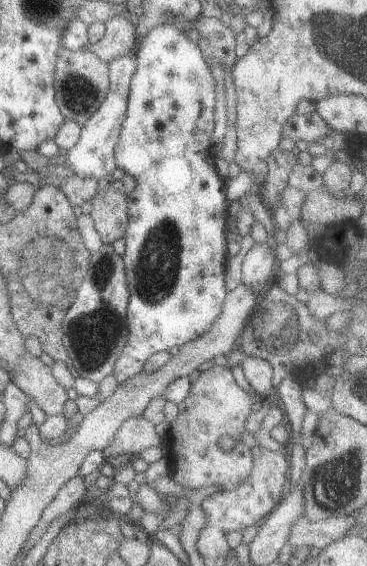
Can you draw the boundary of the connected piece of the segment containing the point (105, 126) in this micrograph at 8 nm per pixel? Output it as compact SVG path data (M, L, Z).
M129 54L113 58L108 62L108 90L106 96L95 110L95 113L80 126L78 140L64 152L65 160L61 166L69 167L70 175L80 178L95 178L97 181L107 177L115 169L113 152L118 140L120 123L126 110L130 77L135 66L135 58Z

